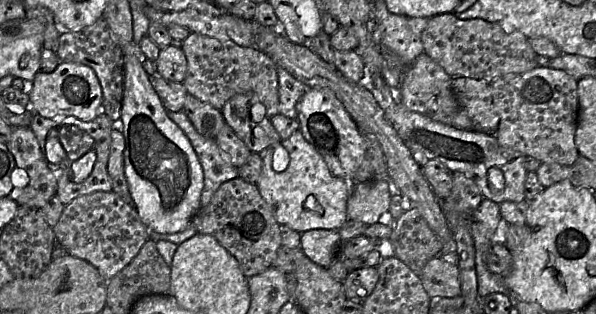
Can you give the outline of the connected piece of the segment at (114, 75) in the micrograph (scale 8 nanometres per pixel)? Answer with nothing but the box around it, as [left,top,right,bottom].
[56,17,124,122]

